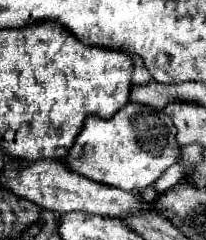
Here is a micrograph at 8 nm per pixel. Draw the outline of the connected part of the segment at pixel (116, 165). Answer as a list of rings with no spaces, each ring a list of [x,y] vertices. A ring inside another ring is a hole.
[[[128,102],[114,118],[102,120],[90,116],[84,122],[84,130],[78,136],[76,146],[70,150],[66,164],[106,186],[114,186],[126,192],[136,192],[152,186],[172,164],[178,162],[180,146],[176,142],[176,126],[162,110]]]

